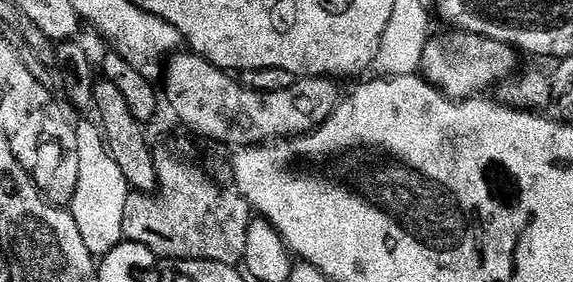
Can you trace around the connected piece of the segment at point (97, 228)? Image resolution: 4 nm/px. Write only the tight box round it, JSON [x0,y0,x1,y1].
[68,120,132,258]

